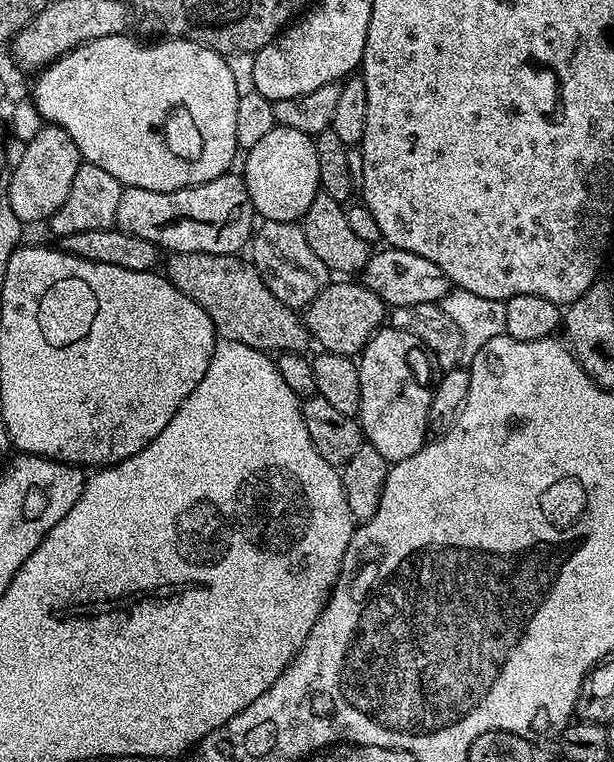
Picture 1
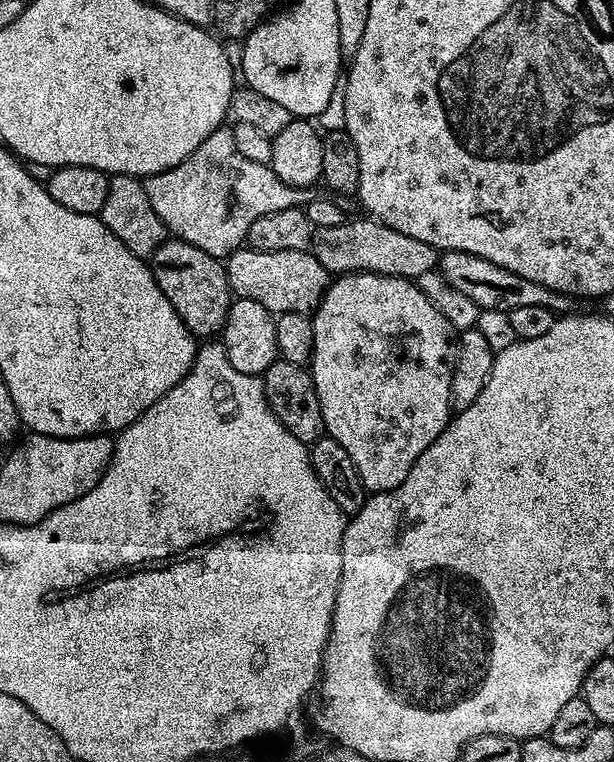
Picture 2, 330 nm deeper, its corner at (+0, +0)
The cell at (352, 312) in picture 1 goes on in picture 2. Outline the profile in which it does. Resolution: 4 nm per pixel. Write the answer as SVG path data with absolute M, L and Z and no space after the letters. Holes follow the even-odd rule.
M241 246L227 257L228 287L233 297L241 300L262 302L273 314L302 312L311 314L319 306L324 291L330 283L330 273L318 262L311 251L302 250L258 250Z

